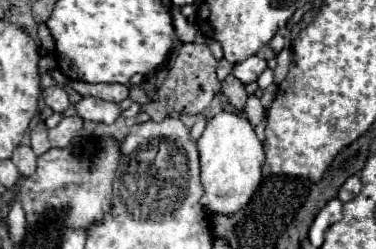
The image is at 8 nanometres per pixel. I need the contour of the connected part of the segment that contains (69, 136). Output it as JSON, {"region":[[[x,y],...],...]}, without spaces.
{"region":[[[64,117],[54,129],[50,129],[50,145],[56,149],[64,149],[72,143],[72,139],[82,131],[82,119],[80,117]]]}

